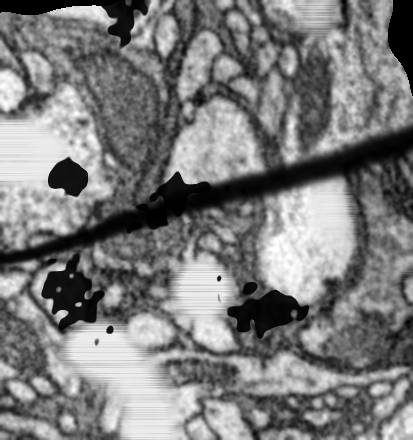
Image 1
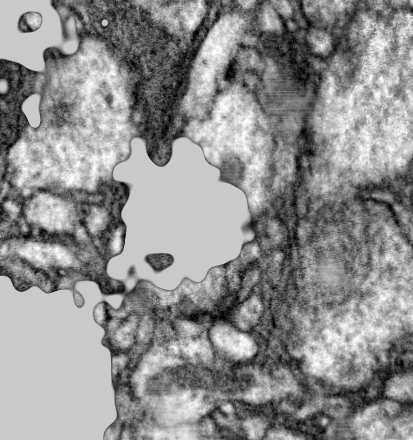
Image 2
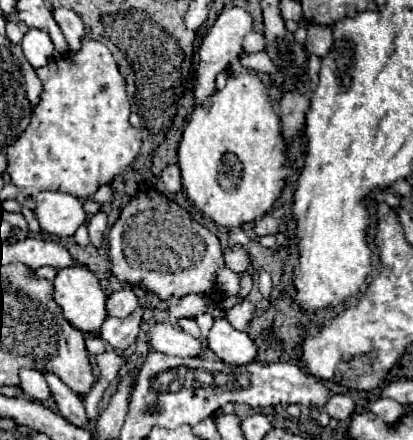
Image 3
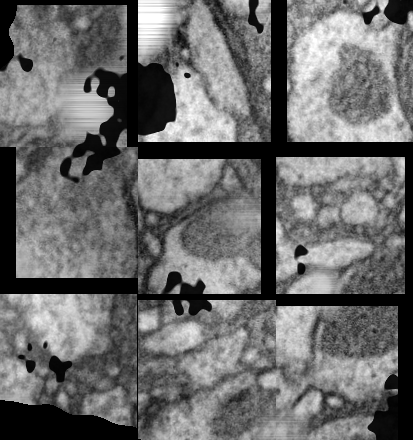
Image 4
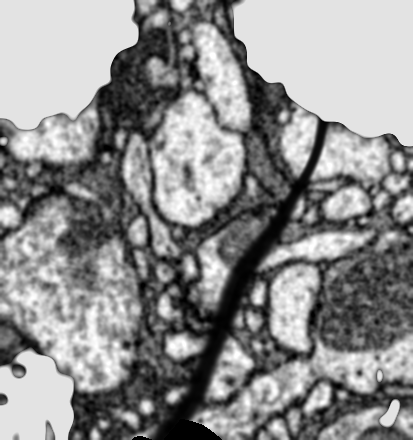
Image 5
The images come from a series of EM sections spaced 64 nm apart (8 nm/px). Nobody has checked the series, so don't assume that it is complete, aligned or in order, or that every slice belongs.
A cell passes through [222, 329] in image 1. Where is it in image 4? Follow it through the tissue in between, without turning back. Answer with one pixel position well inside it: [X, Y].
[148, 319]

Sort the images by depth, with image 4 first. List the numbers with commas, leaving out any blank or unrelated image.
4, 5, 2, 3, 1

